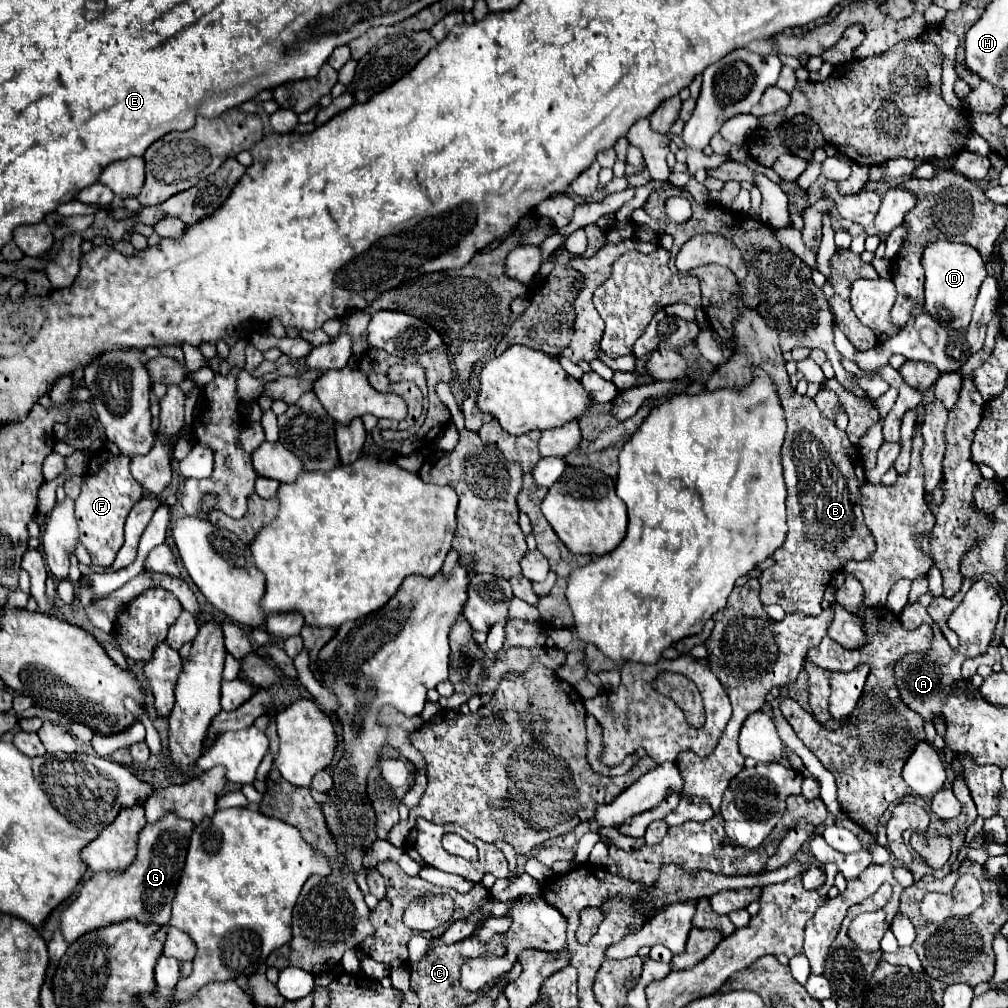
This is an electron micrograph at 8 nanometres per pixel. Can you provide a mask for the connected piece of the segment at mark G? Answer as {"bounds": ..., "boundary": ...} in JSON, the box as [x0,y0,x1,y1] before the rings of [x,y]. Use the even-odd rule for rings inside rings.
{"bounds":[60,812,192,944],"boundary":[[[170,812],[160,822],[144,826],[138,840],[138,856],[122,874],[100,872],[84,880],[80,894],[62,912],[60,930],[66,942],[72,944],[92,928],[108,926],[112,922],[122,922],[128,918],[136,918],[142,924],[156,922],[160,926],[166,926],[170,920],[170,904],[176,894],[180,870],[184,868],[192,828],[192,822]]]}

